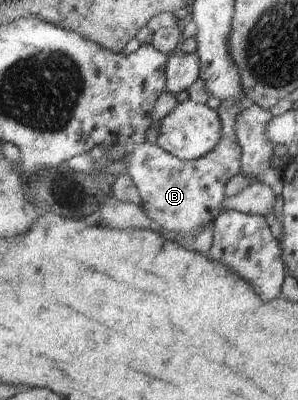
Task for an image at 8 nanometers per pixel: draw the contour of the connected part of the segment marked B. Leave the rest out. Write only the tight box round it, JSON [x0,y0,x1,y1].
[122,101,253,235]

